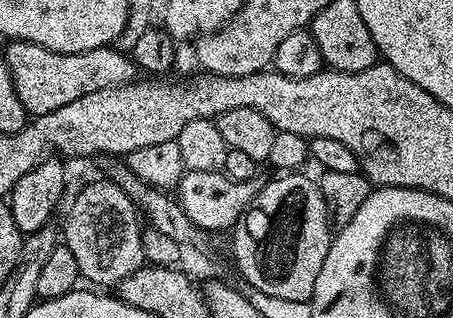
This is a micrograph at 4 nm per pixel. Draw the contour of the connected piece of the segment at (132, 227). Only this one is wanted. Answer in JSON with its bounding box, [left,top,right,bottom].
[63,178,146,286]

